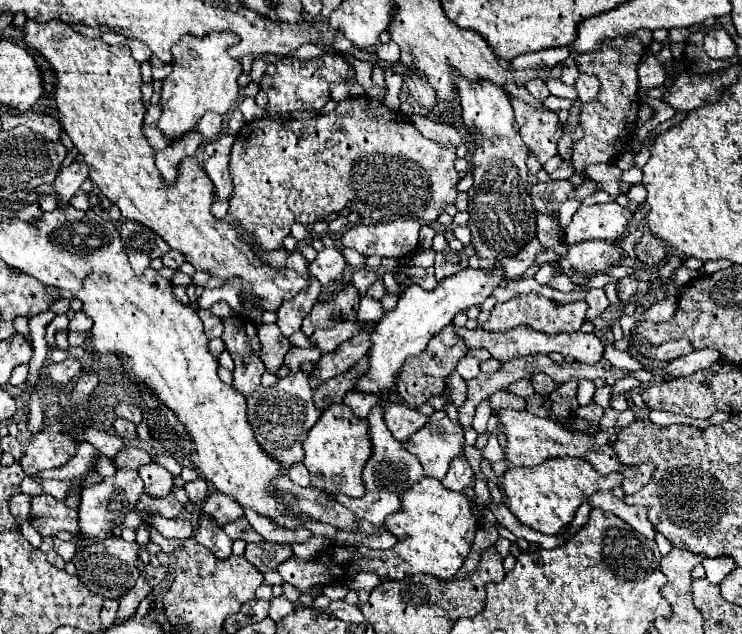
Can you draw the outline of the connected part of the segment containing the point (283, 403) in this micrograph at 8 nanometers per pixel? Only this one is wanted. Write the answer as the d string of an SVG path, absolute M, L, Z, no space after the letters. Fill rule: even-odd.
M298 370L298 372L290 372L286 378L280 378L270 388L264 388L258 384L256 398L246 398L248 418L256 418L256 426L252 426L252 430L256 432L256 438L258 438L256 442L258 444L276 442L276 450L272 450L272 446L264 446L264 450L268 450L268 454L276 454L276 458L280 458L282 464L284 464L284 458L292 458L294 464L298 464L300 458L304 458L302 442L322 414L314 406L312 392L314 390L310 386L310 374ZM260 412L270 412L270 418L261 418ZM296 436L298 436L298 442L296 442Z

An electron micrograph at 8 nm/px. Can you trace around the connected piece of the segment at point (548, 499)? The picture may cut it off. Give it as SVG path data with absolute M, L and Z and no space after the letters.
M562 456L544 460L542 464L530 468L508 468L498 478L498 484L504 490L504 504L524 526L548 536L556 536L572 522L574 512L584 500L598 490L612 490L614 486L620 486L620 480L620 472L600 476L586 460Z

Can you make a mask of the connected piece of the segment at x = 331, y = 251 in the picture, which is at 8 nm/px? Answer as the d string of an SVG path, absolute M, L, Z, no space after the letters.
M324 248L318 252L316 260L308 266L308 272L320 282L320 284L330 284L336 276L340 276L346 268L344 256L336 248Z

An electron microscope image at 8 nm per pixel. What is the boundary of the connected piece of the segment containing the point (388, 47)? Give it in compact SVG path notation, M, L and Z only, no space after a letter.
M394 42L387 44L379 44L376 48L378 58L388 63L394 63L398 61L400 55L399 46Z

